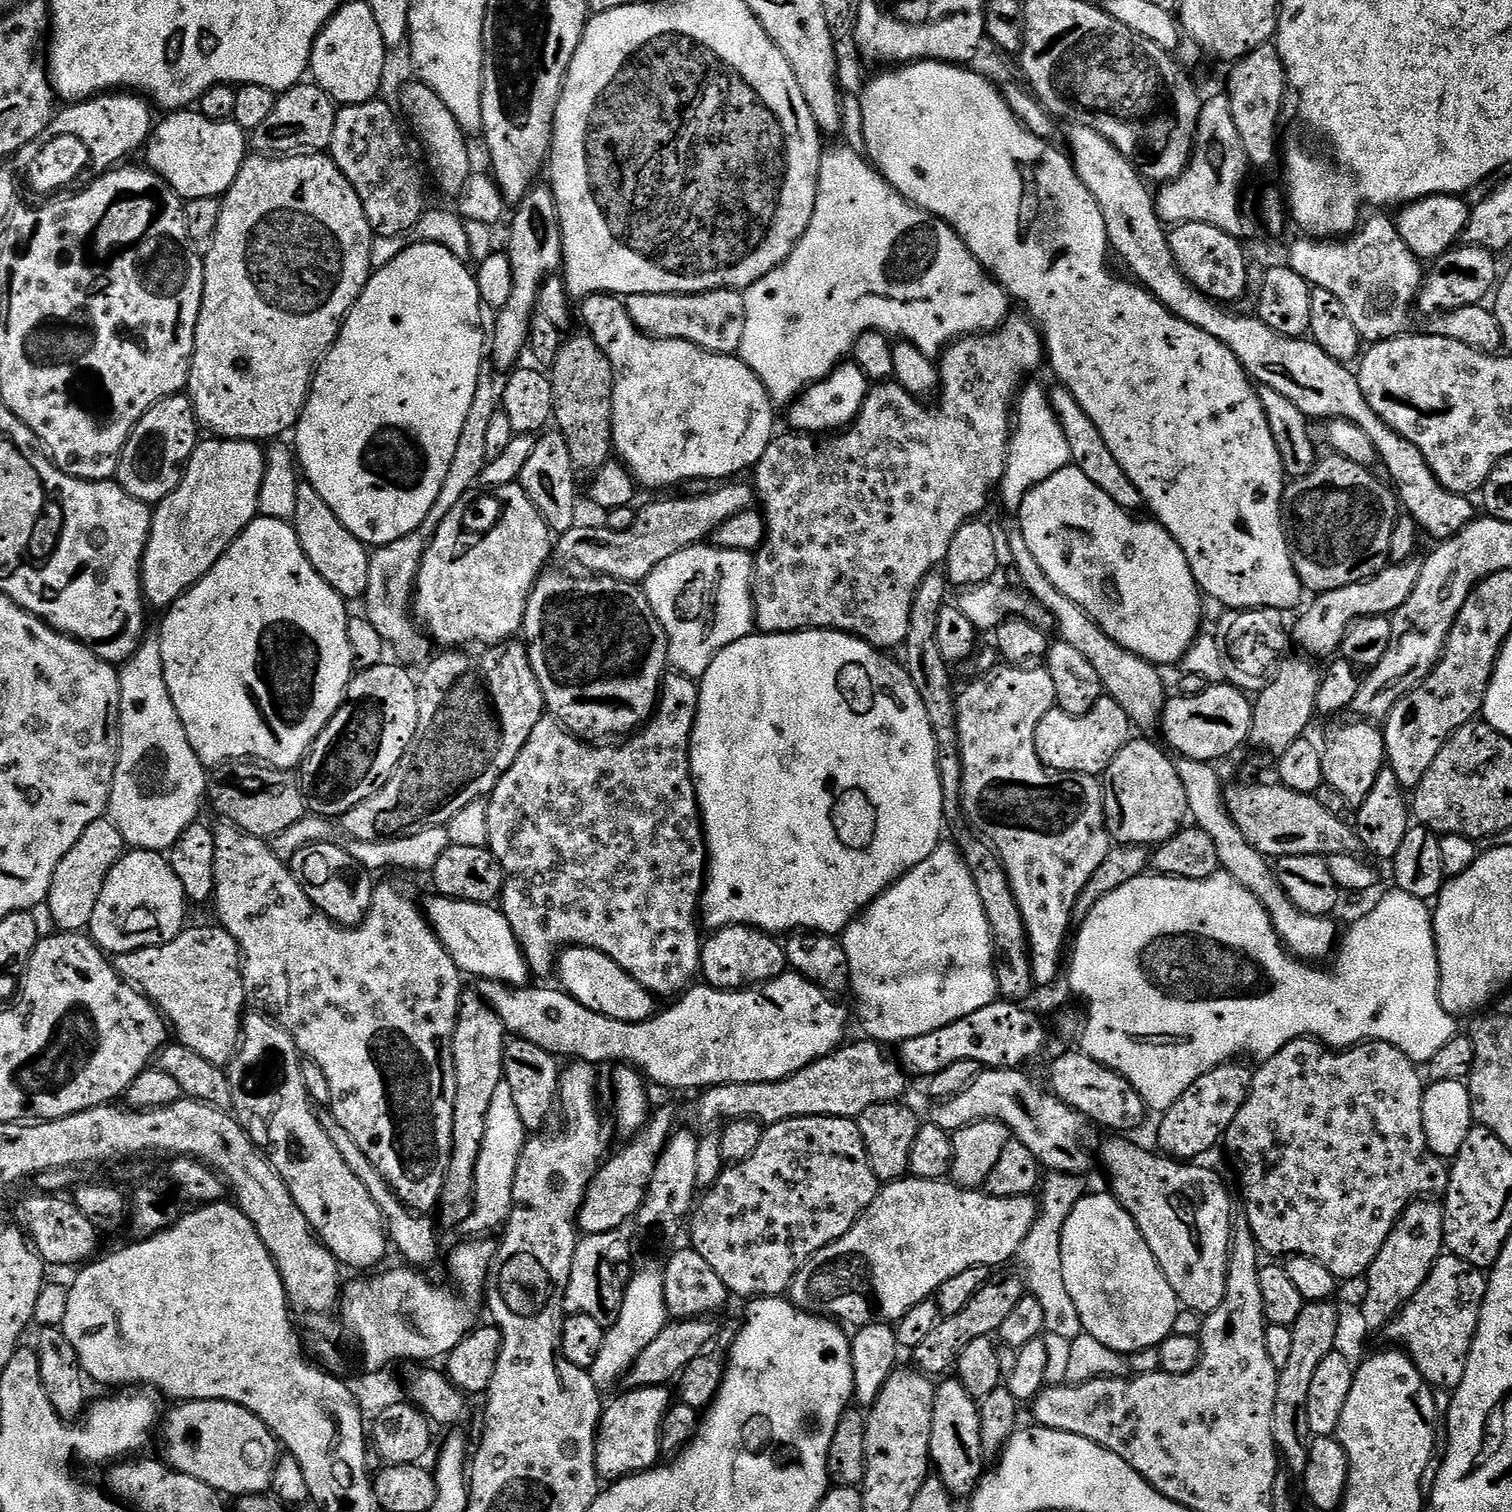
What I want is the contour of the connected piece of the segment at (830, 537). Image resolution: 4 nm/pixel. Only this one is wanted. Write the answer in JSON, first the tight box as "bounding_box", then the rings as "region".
{"bounding_box":[752,314,1046,650],"region":[[[1019,314],[1009,315],[1008,319],[996,329],[995,332],[985,332],[983,334],[973,334],[971,336],[962,336],[959,340],[953,340],[947,348],[944,349],[938,360],[940,369],[940,386],[938,389],[938,397],[940,401],[936,404],[936,412],[932,408],[927,408],[927,403],[921,402],[917,397],[911,396],[902,385],[895,382],[880,382],[875,386],[869,387],[868,397],[864,399],[862,410],[856,415],[855,421],[848,425],[847,428],[837,431],[835,434],[816,434],[812,435],[806,432],[797,432],[788,430],[785,436],[781,434],[773,435],[770,446],[766,446],[766,450],[762,454],[762,458],[756,463],[754,469],[754,487],[756,490],[756,499],[759,507],[764,513],[764,521],[766,522],[766,538],[764,545],[754,553],[754,583],[752,585],[752,598],[756,609],[755,627],[761,633],[771,634],[773,632],[807,632],[809,630],[831,630],[834,632],[846,632],[850,636],[856,636],[860,640],[864,640],[867,644],[871,644],[874,648],[881,650],[892,650],[888,648],[899,649],[904,643],[906,634],[910,630],[910,608],[914,602],[914,594],[916,588],[922,582],[922,578],[926,578],[926,574],[930,574],[947,561],[948,551],[950,550],[950,542],[954,542],[954,534],[958,534],[958,530],[968,520],[975,520],[981,515],[980,512],[988,504],[988,495],[993,495],[994,489],[1003,481],[1004,471],[1006,470],[1006,462],[1008,461],[1008,442],[1012,439],[1012,429],[1014,427],[1014,405],[1018,400],[1018,393],[1021,391],[1022,385],[1025,383],[1024,375],[1027,372],[1035,370],[1039,364],[1043,365],[1046,360],[1046,349],[1044,347],[1044,338],[1040,335],[1037,325],[1033,324],[1027,315]]]}

